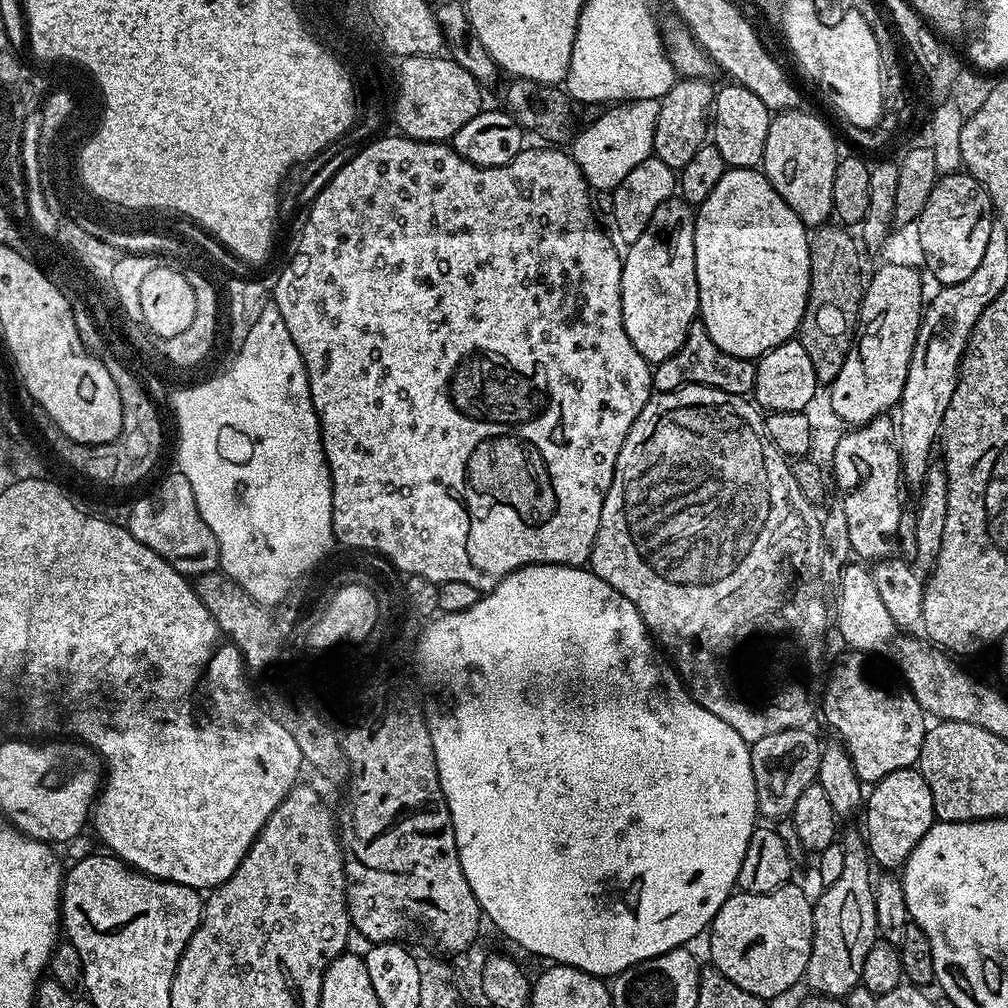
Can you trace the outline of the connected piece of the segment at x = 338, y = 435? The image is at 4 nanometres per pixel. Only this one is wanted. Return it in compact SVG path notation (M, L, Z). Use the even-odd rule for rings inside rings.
M403 134L384 136L381 140L373 139L365 143L357 151L356 157L318 194L318 198L307 209L308 221L300 232L300 241L296 244L296 253L292 261L284 268L284 273L276 276L274 303L278 314L286 321L286 330L290 330L290 338L294 338L294 346L298 346L298 354L302 354L304 369L308 375L308 385L312 395L312 405L320 423L320 441L324 447L324 461L328 463L332 479L332 534L348 548L365 548L368 552L381 552L396 568L401 568L408 576L422 575L432 579L434 583L470 582L481 594L491 592L512 572L524 568L528 564L567 564L569 566L584 566L592 559L594 538L598 534L598 522L602 514L602 502L610 490L610 482L614 478L614 466L618 462L618 454L622 450L622 442L626 442L626 434L630 434L630 426L634 426L634 418L642 414L642 406L654 394L652 387L653 369L642 354L634 348L634 343L627 337L623 325L622 282L623 259L621 249L612 245L613 237L603 232L596 225L596 216L592 213L590 189L582 170L576 164L575 158L567 151L556 146L540 146L544 148L525 147L506 166L497 168L479 168L466 158L459 156L447 143L432 143L430 141L412 140Z

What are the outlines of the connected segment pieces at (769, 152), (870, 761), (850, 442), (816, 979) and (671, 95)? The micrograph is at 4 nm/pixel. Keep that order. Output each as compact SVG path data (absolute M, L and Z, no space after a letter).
M805 110L782 112L772 117L770 134L766 134L766 150L762 171L774 190L798 214L809 229L829 223L833 215L834 170L838 159L832 132L816 116Z
M852 654L852 657L840 668L836 676L836 684L829 683L826 688L826 704L828 700L828 720L838 740L843 744L853 762L857 777L865 785L878 783L886 774L894 774L894 770L911 768L920 759L922 742L926 731L926 713L916 700L912 689L903 683L895 684L886 673L880 672L875 659L864 654Z
M885 414L845 432L848 433L832 452L832 472L844 495L842 503L846 510L846 526L850 526L852 551L857 557L865 556L860 557L865 561L887 560L898 548L898 522L902 511L898 428L893 417Z
M863 831L848 832L839 837L844 848L842 874L834 884L825 887L812 910L812 949L810 962L804 971L804 980L813 993L842 998L854 990L862 978L862 962L870 954L870 946L878 939L876 911L874 910L874 871L868 854L868 842Z
M687 78L677 79L676 83L667 94L660 97L660 109L658 110L658 122L654 122L654 146L652 155L657 156L666 166L673 170L679 170L694 158L694 153L702 147L710 136L710 113L714 107L717 89L712 80L690 80Z

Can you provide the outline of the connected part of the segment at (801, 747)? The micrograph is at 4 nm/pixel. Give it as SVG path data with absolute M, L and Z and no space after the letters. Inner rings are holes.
M807 727L787 728L750 745L750 766L754 774L756 791L756 811L765 821L777 822L784 817L791 817L795 803L803 790L817 783L822 740Z

